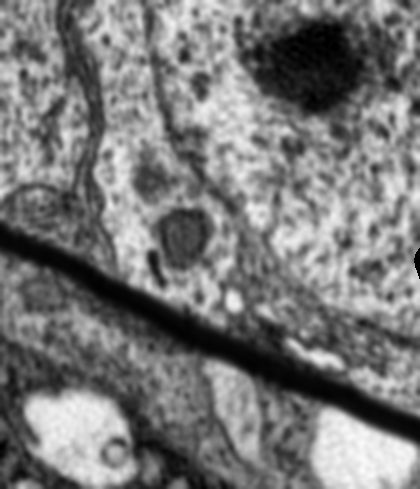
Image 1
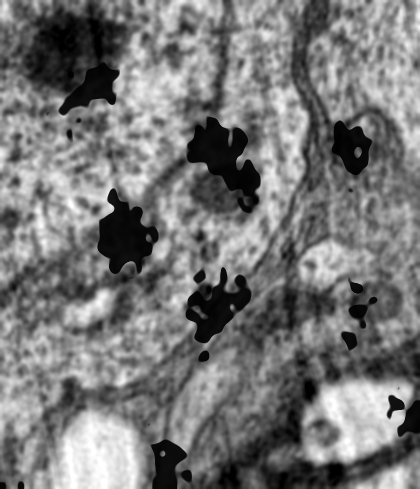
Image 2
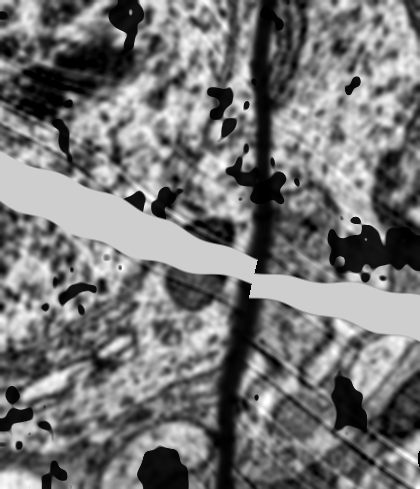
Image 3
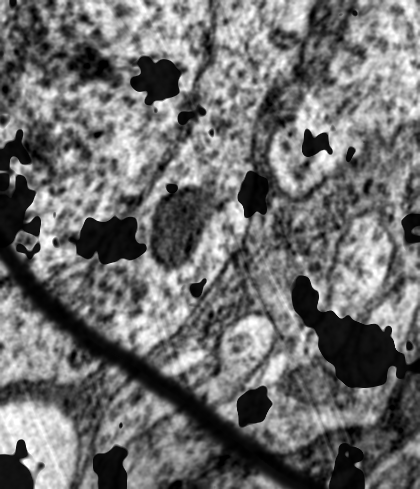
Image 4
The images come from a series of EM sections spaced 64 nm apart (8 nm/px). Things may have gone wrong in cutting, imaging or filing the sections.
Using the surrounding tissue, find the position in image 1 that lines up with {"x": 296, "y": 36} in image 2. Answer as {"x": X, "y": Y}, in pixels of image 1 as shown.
{"x": 95, "y": 85}

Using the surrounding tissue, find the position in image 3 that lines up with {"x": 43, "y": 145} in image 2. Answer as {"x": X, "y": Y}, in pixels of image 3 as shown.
{"x": 27, "y": 225}

